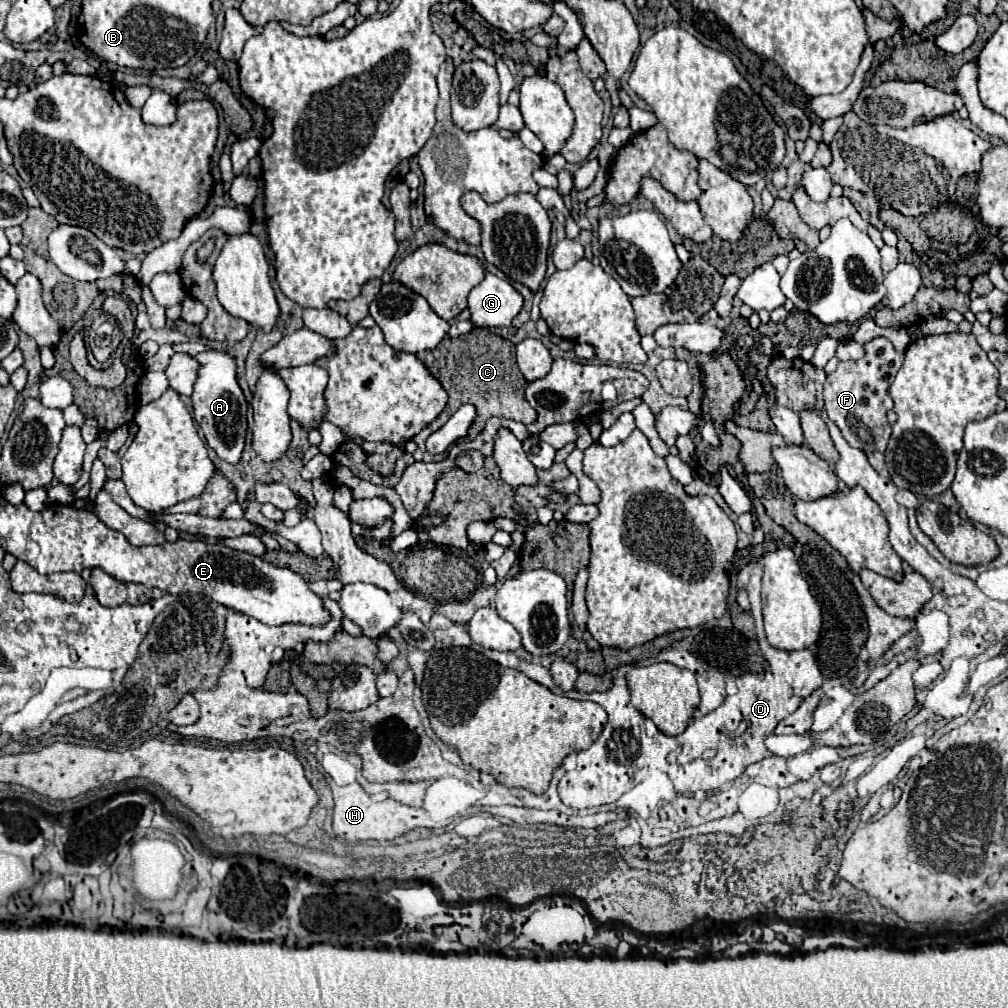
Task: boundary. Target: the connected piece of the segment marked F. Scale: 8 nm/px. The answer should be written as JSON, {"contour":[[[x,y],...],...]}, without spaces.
{"contour":[[[884,337],[872,339],[870,343],[864,345],[866,347],[866,355],[858,361],[842,361],[838,363],[838,369],[826,377],[824,383],[824,409],[830,417],[830,421],[834,421],[844,439],[864,451],[864,453],[872,453],[872,451],[882,451],[888,445],[890,439],[890,425],[886,421],[886,413],[892,409],[892,397],[888,393],[898,369],[902,367],[904,355],[898,353],[892,343]]]}

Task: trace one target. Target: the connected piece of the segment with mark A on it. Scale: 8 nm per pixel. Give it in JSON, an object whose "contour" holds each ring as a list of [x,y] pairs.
{"contour":[[[214,349],[196,355],[196,359],[202,363],[198,381],[194,385],[192,401],[194,401],[194,413],[196,423],[204,431],[206,443],[216,451],[216,455],[232,465],[240,461],[242,449],[244,449],[244,437],[246,437],[246,399],[244,393],[236,381],[236,365],[234,357],[228,355],[228,351]]]}

